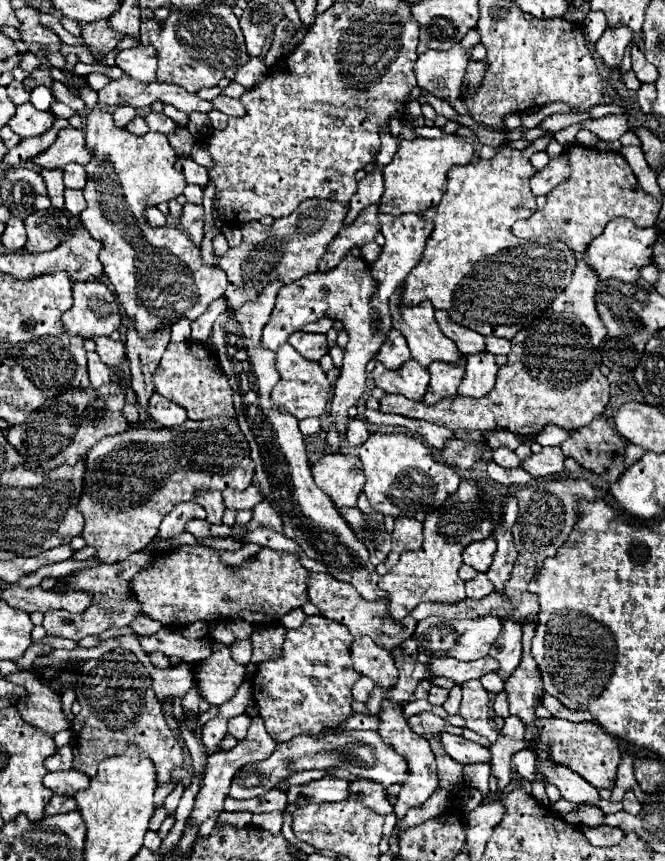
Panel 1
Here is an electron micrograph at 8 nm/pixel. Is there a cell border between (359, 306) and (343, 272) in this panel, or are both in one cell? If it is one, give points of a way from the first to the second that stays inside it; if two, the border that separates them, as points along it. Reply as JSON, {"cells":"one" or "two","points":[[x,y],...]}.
{"cells":"one","points":[[350,288]]}

